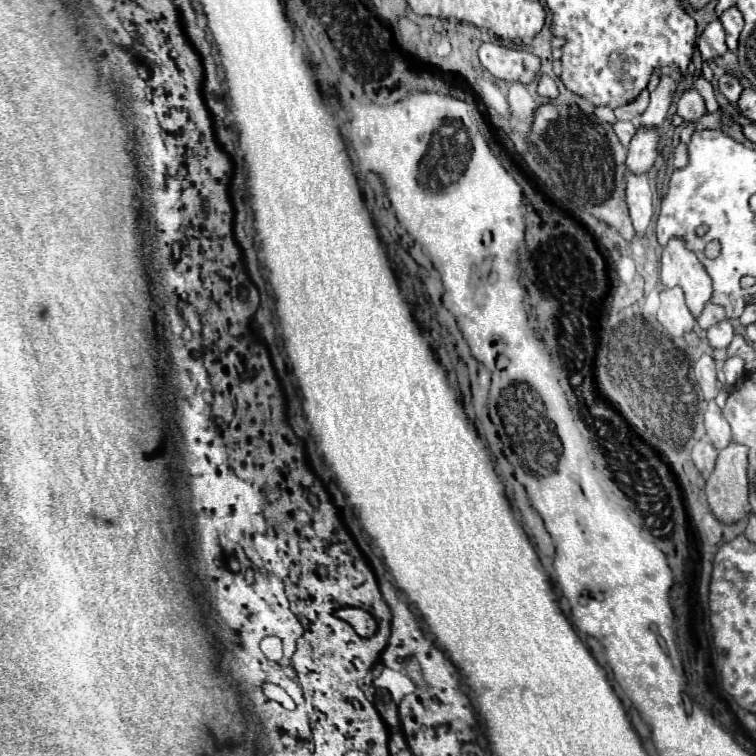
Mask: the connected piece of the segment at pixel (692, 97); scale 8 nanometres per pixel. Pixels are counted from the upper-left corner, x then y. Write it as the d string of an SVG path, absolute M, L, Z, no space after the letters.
M696 89L684 91L682 97L678 99L678 115L684 121L698 121L704 113L706 113L706 107L700 93Z

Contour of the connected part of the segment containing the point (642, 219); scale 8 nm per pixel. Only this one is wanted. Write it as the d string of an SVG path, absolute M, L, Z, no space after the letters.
M628 175L626 185L626 203L636 235L644 235L652 219L652 189L646 175Z

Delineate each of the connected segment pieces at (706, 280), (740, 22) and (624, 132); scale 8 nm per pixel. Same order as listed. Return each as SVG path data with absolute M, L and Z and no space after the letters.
M674 237L666 243L660 263L660 279L664 287L678 285L684 291L688 309L698 317L712 297L712 281L696 253L686 247L684 239Z
M730 7L726 9L722 15L720 15L720 23L726 31L726 45L730 51L736 51L738 47L738 35L744 27L744 19L742 19L742 13L736 9L736 7Z
M616 121L616 123L612 123L612 127L614 127L614 133L618 135L620 143L622 143L624 147L628 147L630 139L632 139L634 133L636 133L636 125L634 125L632 121Z

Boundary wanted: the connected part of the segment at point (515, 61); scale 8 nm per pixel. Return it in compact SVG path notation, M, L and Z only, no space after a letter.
M482 43L478 57L494 77L504 81L532 83L540 73L540 59L534 53L508 49L500 43Z

